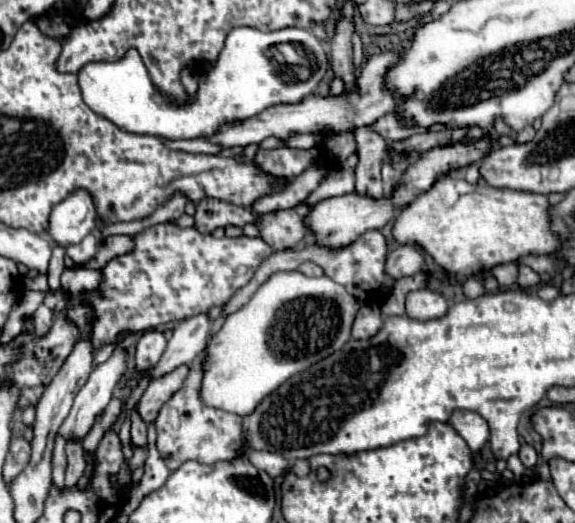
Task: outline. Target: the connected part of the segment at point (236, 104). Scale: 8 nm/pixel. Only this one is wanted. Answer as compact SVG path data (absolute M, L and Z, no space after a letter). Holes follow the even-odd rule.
M243 26L243 28L233 28L229 32L229 36L225 40L225 46L223 46L223 50L219 54L217 64L199 80L199 90L197 90L195 102L187 104L187 106L173 106L169 102L169 98L163 96L151 84L149 72L147 72L147 68L145 68L145 64L143 64L137 50L129 50L125 54L125 58L121 58L117 62L89 62L77 72L77 78L79 78L83 102L95 114L101 114L103 118L109 118L113 124L117 124L123 130L129 130L133 134L151 134L151 136L159 136L159 138L179 140L179 138L209 136L209 134L217 132L217 128L223 122L231 122L231 120L237 120L237 118L239 120L251 118L251 116L263 112L265 108L269 108L273 104L301 102L321 82L327 68L329 68L327 54L325 54L321 42L315 38L315 34L311 34L309 30L281 28L281 30L273 30L273 32L261 32L257 28ZM283 46L289 46L291 50L295 50L293 54L297 56L297 60L287 58L283 54Z

